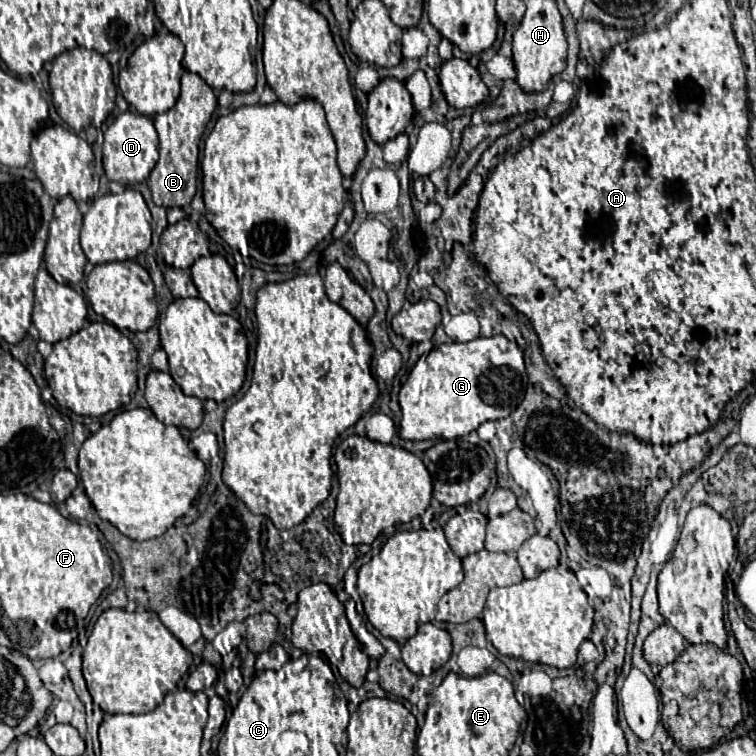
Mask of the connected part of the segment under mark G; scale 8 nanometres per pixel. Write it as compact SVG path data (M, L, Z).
M504 335L434 347L426 357L424 367L414 367L400 389L400 437L412 441L454 439L468 435L484 421L508 417L524 399L528 383L528 375L524 373L522 351Z

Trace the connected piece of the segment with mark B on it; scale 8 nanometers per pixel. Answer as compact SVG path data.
M184 73L182 91L176 105L164 115L154 117L154 127L160 137L160 159L150 173L152 199L160 207L188 207L198 189L198 143L216 109L214 91L200 79L200 75Z

